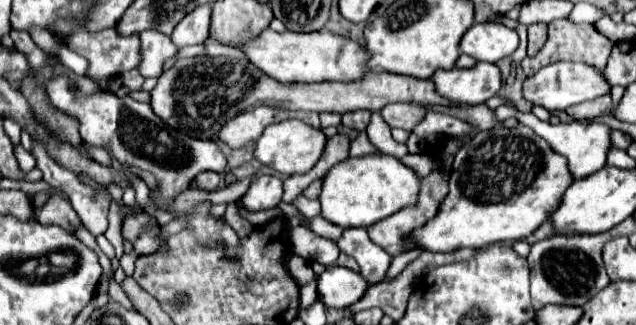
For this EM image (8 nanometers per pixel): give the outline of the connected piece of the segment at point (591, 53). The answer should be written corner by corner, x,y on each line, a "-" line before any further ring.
556,19
556,21
552,21
548,25
548,41
546,41
546,45
540,49
540,53
536,57
526,57
522,61
522,69
524,69
524,73
528,77
534,75
536,71
540,71
542,67
558,63
558,61
584,61
588,65
596,65
596,67
602,69
606,65
606,61
608,61
612,45
614,43
606,35
602,35
594,25
572,23
568,19

